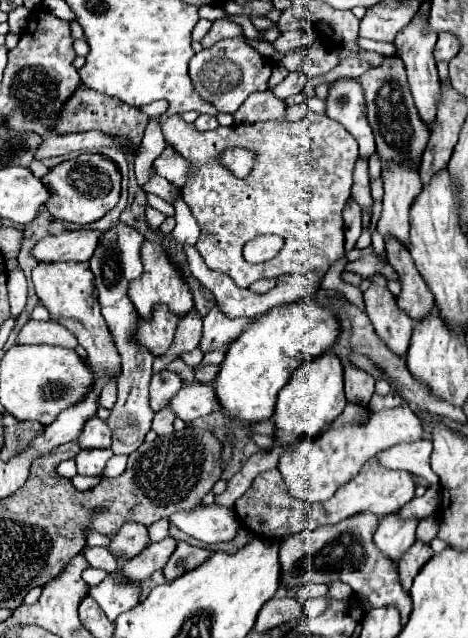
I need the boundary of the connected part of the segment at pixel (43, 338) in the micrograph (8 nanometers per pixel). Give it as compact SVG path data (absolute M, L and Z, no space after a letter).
M29 320L19 332L19 344L53 344L63 348L75 348L77 338L61 324L53 320Z

